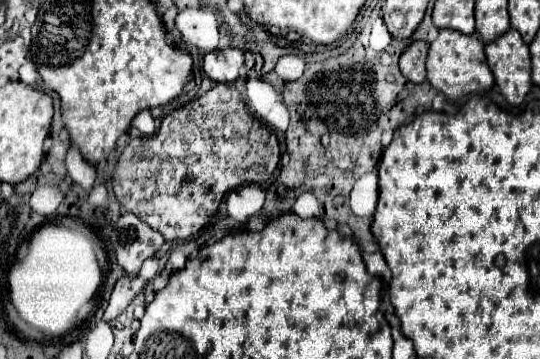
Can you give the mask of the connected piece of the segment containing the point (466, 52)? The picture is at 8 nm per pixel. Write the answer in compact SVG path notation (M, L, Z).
M442 28L438 38L430 44L426 56L426 74L428 74L428 82L450 100L456 100L470 92L488 90L494 84L494 76L486 64L482 40L474 34L466 36L450 28Z

